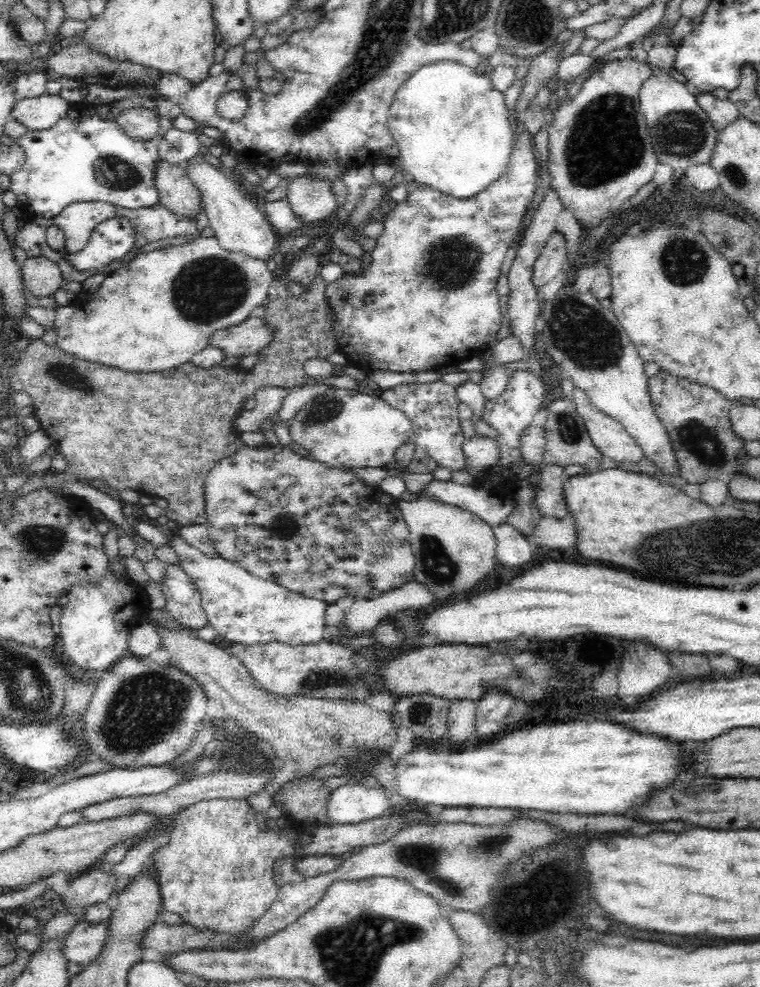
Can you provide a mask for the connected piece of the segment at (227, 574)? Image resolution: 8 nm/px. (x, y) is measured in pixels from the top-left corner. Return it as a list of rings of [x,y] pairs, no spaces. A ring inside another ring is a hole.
[[[179,536],[171,539],[171,548],[179,556],[178,565],[197,586],[207,622],[216,629],[218,636],[222,636],[232,643],[243,645],[266,644],[272,641],[287,645],[307,645],[316,644],[324,638],[327,608],[332,603],[296,594],[296,592],[288,592],[286,588],[280,588],[280,584],[262,580],[231,560],[226,560],[220,556],[209,557],[204,555],[186,541],[180,539]]]

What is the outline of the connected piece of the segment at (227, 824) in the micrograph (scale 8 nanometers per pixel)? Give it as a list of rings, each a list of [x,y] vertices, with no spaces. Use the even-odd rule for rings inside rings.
[[[214,799],[203,800],[193,804],[190,808],[183,809],[178,812],[178,816],[175,819],[171,832],[169,834],[166,844],[154,853],[152,856],[152,865],[155,866],[156,880],[159,881],[160,901],[166,908],[167,912],[180,914],[184,923],[190,927],[197,928],[197,930],[212,931],[212,932],[225,932],[225,934],[237,935],[237,941],[247,941],[246,932],[254,926],[255,920],[258,920],[262,916],[268,907],[276,900],[278,887],[274,884],[272,879],[272,868],[277,860],[284,860],[289,858],[295,858],[295,845],[293,843],[293,831],[289,828],[282,828],[275,832],[273,827],[269,833],[262,833],[254,813],[250,811],[250,805],[246,802],[246,799]]]

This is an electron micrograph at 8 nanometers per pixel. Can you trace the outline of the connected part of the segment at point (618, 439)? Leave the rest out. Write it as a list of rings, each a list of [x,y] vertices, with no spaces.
[[[579,388],[570,397],[578,414],[584,419],[591,441],[600,451],[600,456],[612,458],[617,468],[622,464],[637,465],[643,459],[643,452],[635,440],[617,420],[598,410]]]

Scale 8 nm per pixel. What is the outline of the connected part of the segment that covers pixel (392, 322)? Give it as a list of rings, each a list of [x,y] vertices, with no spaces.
[[[566,43],[554,44],[542,54],[532,58],[522,90],[518,92],[514,106],[514,146],[506,172],[482,192],[466,199],[457,199],[432,187],[410,179],[408,198],[399,202],[394,212],[384,220],[384,234],[372,252],[372,266],[364,276],[346,274],[344,278],[328,283],[325,297],[330,302],[329,325],[336,335],[338,351],[358,369],[389,370],[396,373],[417,373],[425,369],[450,370],[460,360],[468,358],[472,350],[478,350],[484,342],[490,342],[500,330],[501,305],[495,291],[501,267],[518,233],[518,228],[528,204],[534,198],[538,153],[534,148],[534,136],[523,124],[525,110],[537,102],[538,92],[551,78],[556,77],[558,63]]]

